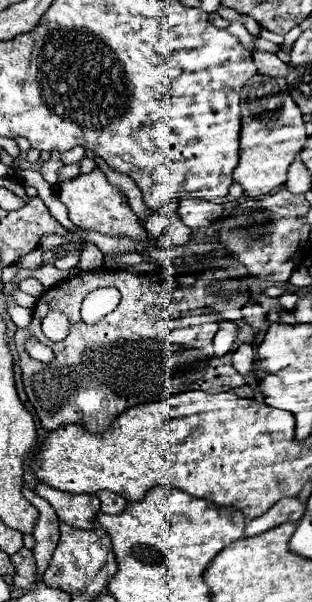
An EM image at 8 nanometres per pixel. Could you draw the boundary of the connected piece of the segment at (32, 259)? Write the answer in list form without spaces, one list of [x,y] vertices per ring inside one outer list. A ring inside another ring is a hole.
[[[36,248],[32,253],[28,253],[26,257],[22,257],[16,265],[18,267],[28,267],[28,269],[36,269],[36,267],[40,267],[40,265],[43,265],[43,257],[42,257],[43,252],[39,249]]]

